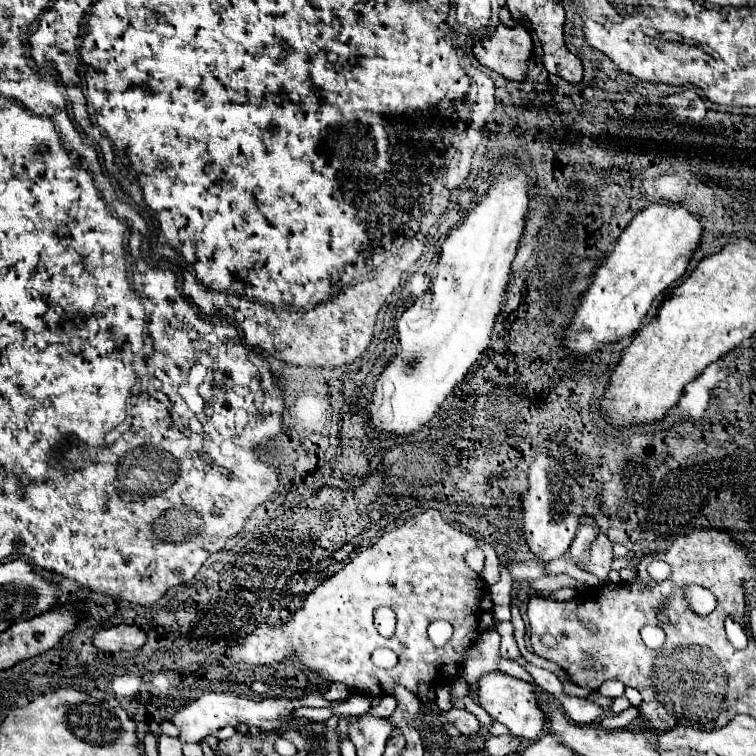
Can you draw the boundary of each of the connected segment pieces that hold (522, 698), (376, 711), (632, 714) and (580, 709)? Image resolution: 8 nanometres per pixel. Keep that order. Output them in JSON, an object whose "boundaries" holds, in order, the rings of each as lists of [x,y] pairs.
{"boundaries":[[[[501,671],[485,673],[477,683],[477,701],[481,707],[499,723],[503,723],[511,735],[527,741],[537,741],[543,735],[545,729],[545,713],[539,709],[535,687],[531,683],[519,681],[515,677],[509,677]]],[[[384,695],[376,707],[371,707],[368,713],[372,715],[389,718],[393,714],[393,696]]],[[[629,707],[629,709],[625,709],[623,713],[619,713],[615,717],[605,717],[601,721],[601,727],[603,729],[627,729],[637,719],[637,715],[639,715],[637,707]]],[[[561,693],[561,707],[563,707],[565,715],[571,717],[577,725],[589,725],[603,713],[603,709],[599,705],[591,703],[589,699],[565,697],[563,693]]]]}

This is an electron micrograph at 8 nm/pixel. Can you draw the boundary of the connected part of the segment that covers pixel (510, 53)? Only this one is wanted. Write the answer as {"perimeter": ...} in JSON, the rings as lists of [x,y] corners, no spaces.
{"perimeter":[[[499,25],[491,37],[475,43],[473,55],[483,67],[521,83],[527,77],[527,61],[533,57],[533,41],[521,25],[515,29]]]}

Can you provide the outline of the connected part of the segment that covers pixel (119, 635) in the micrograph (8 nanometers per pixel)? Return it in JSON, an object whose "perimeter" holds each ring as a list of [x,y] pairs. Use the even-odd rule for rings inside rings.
{"perimeter":[[[117,625],[95,635],[93,645],[103,651],[135,651],[145,645],[147,633],[135,625]]]}

